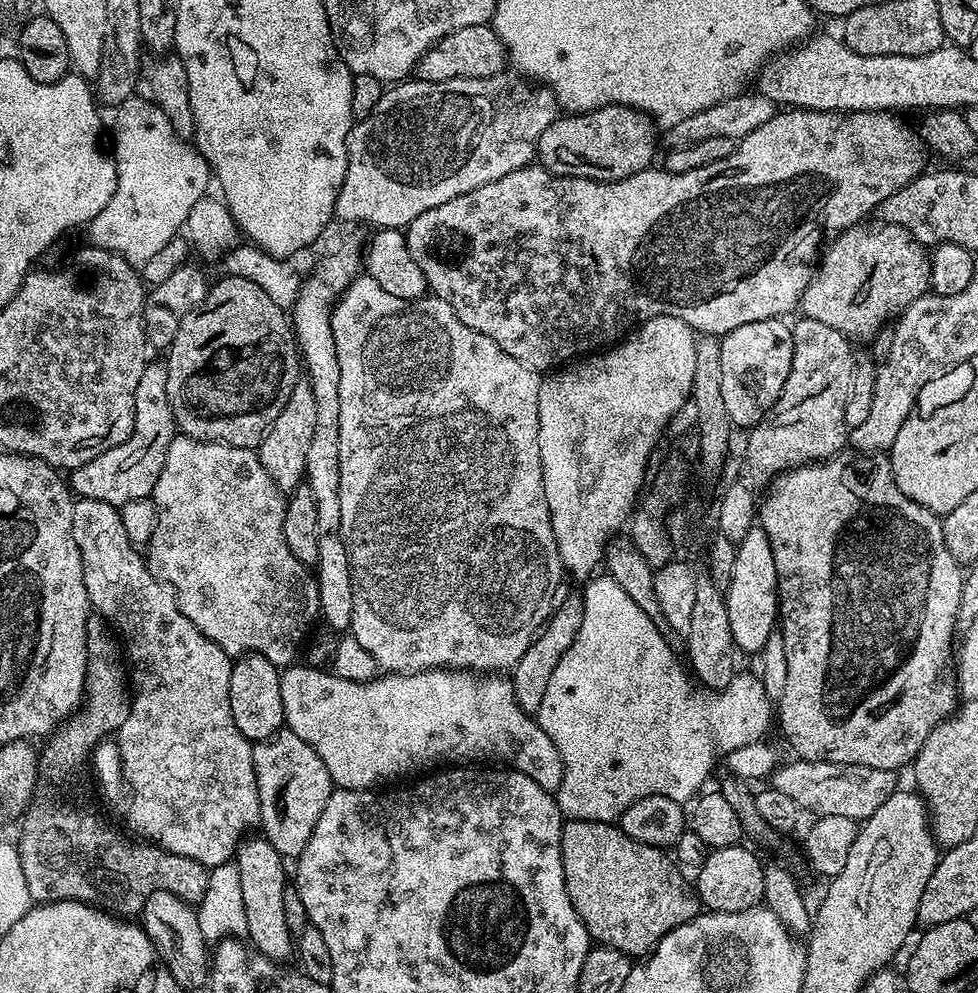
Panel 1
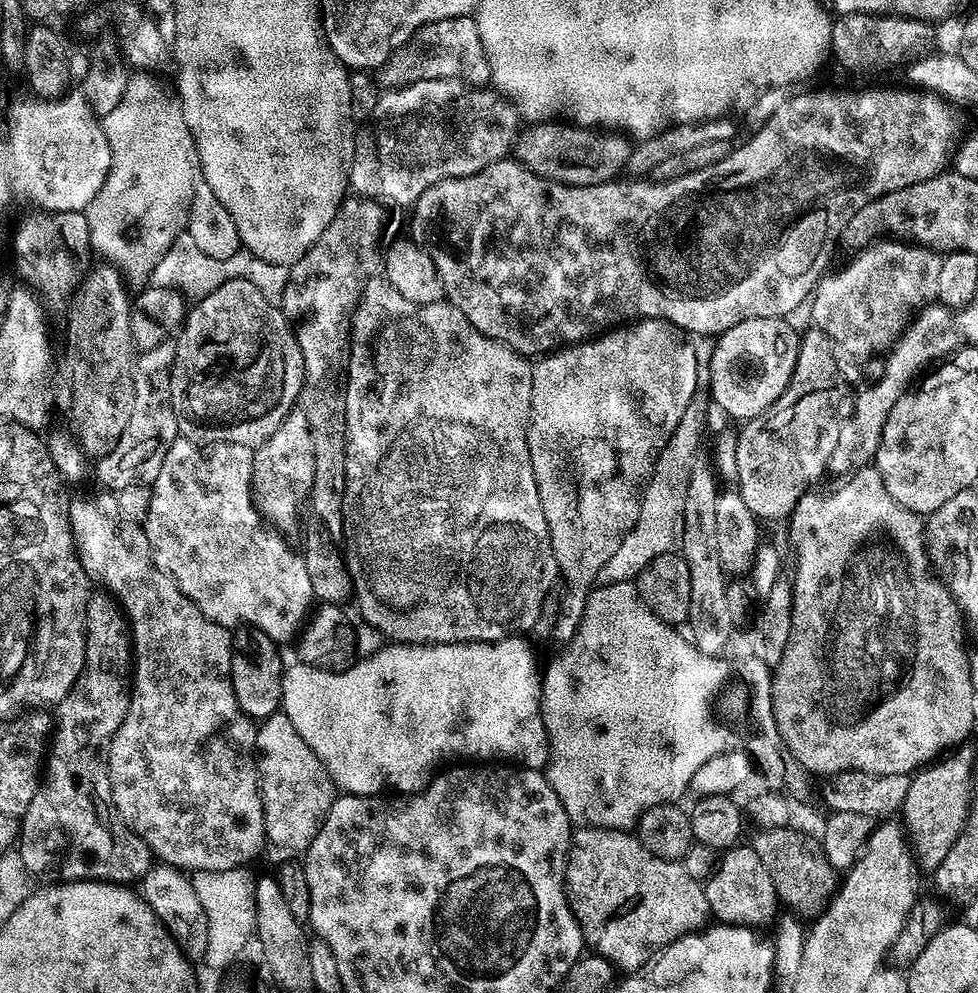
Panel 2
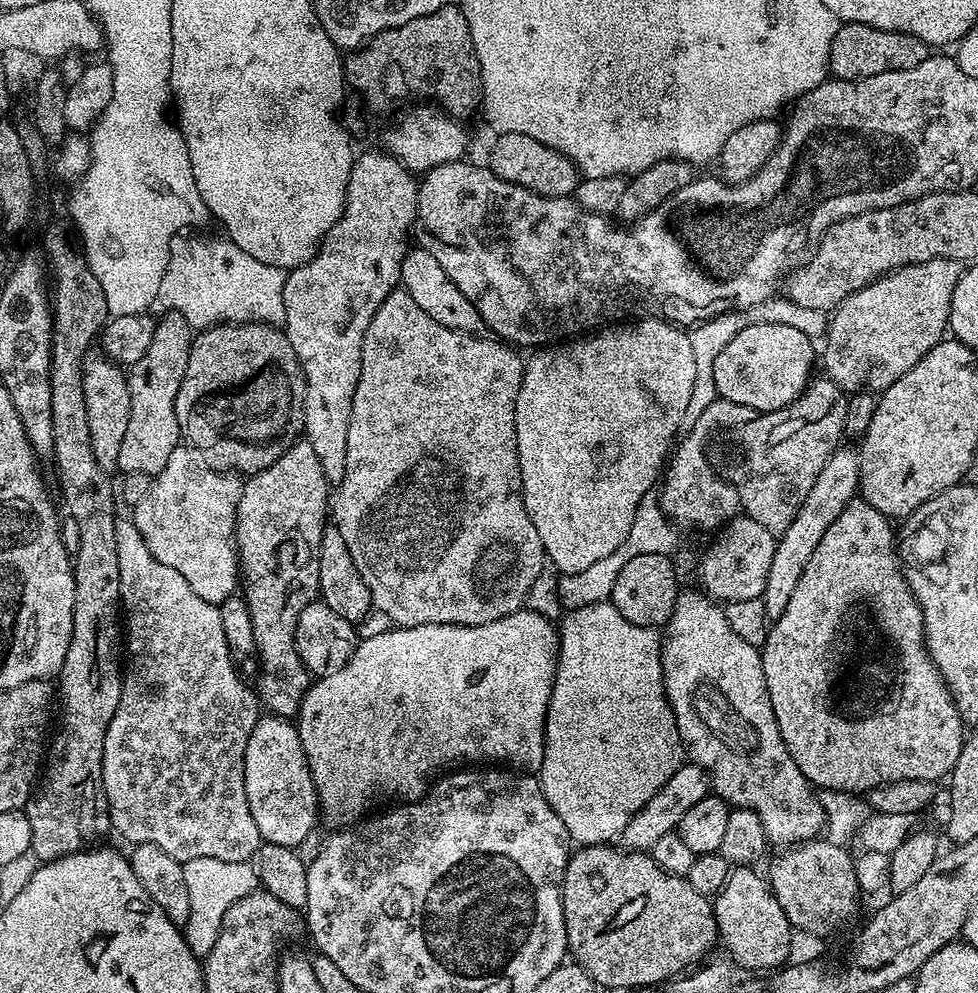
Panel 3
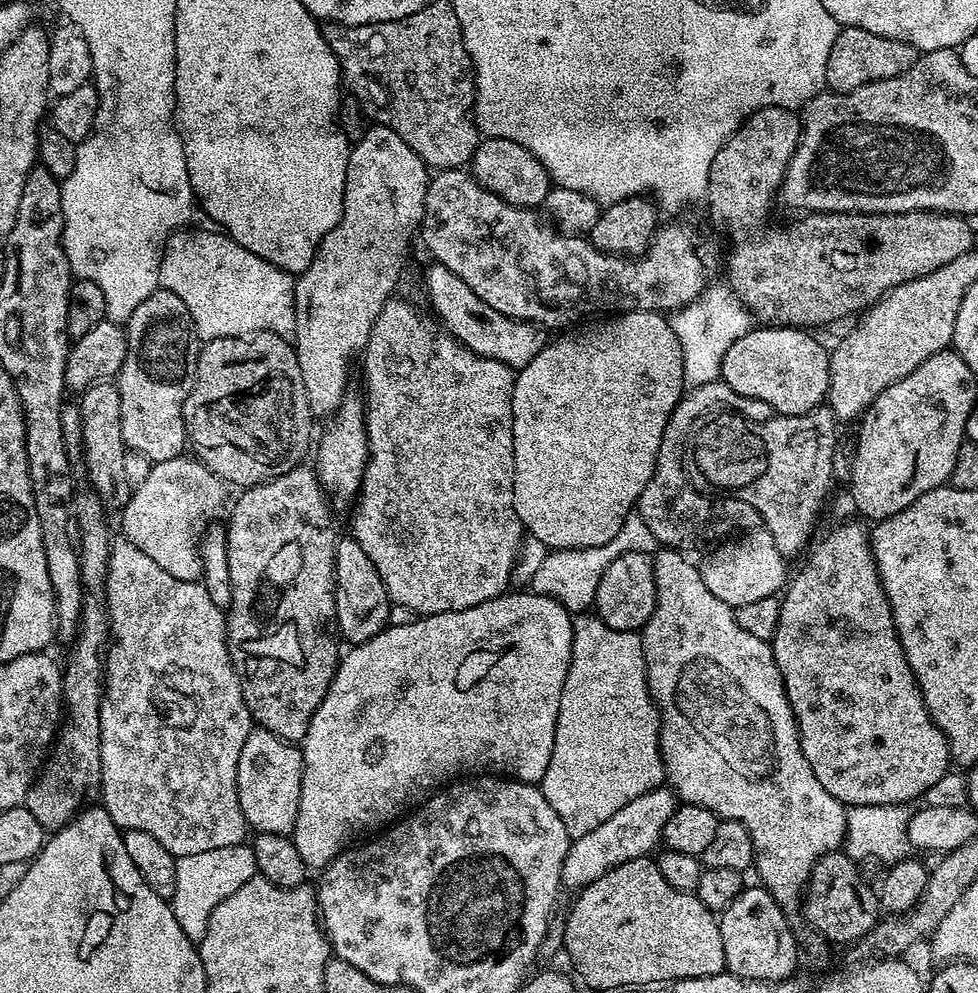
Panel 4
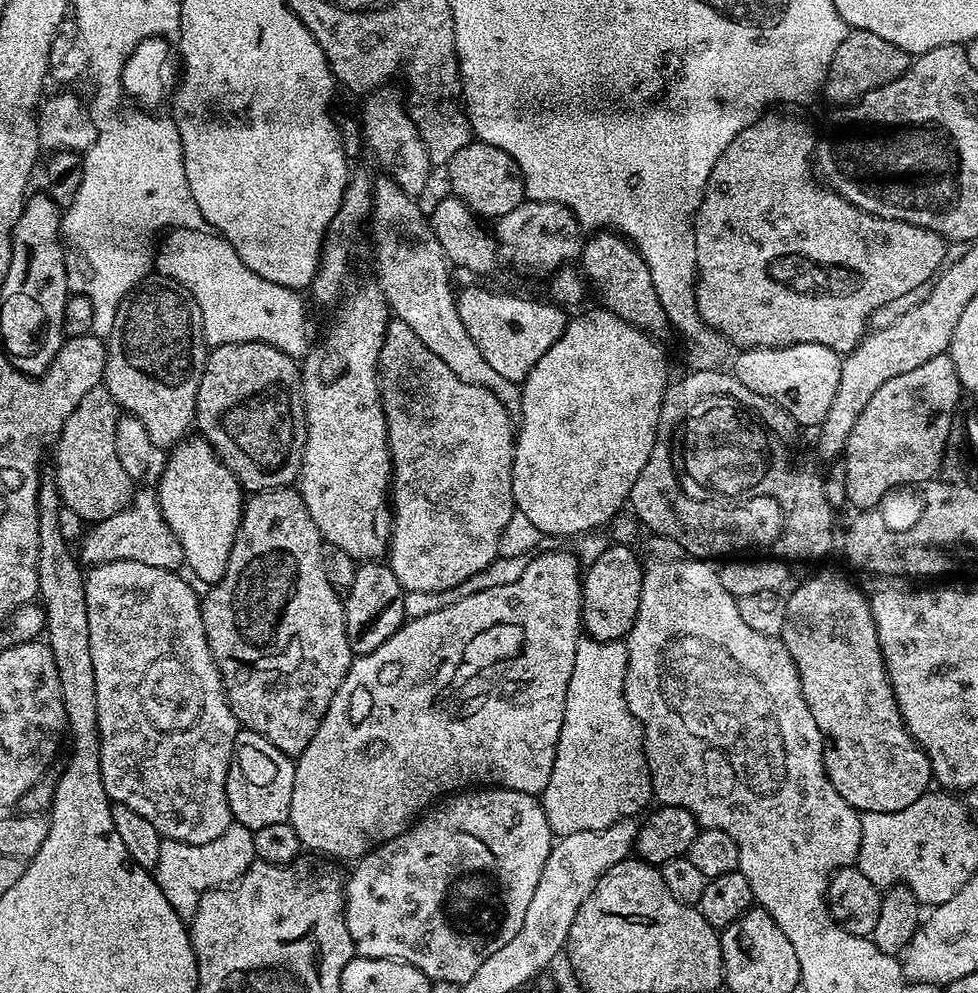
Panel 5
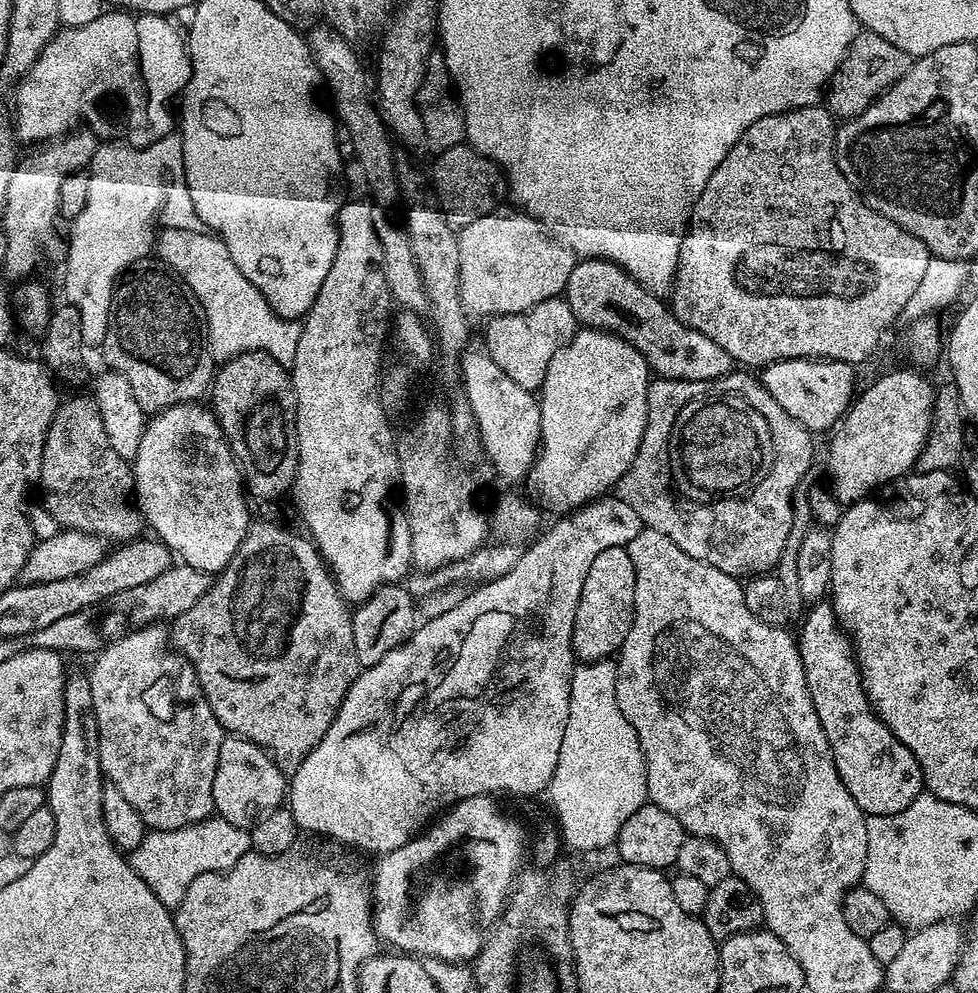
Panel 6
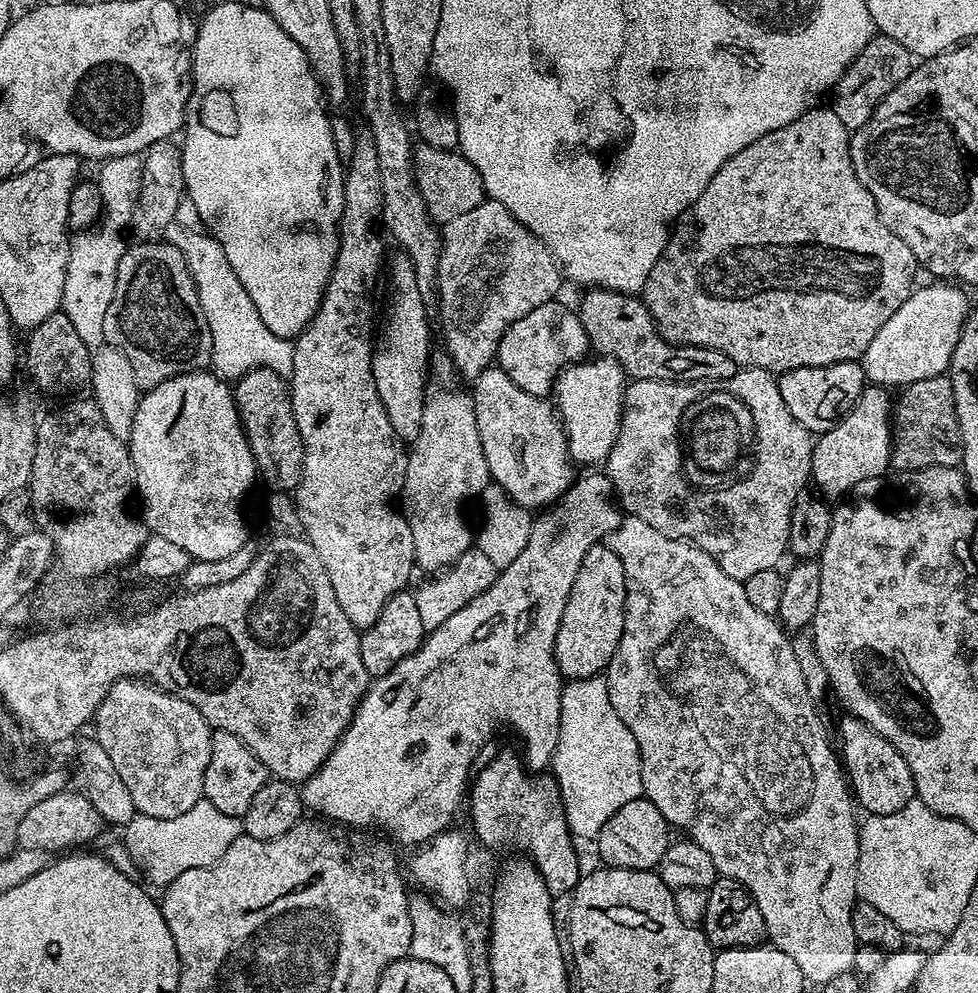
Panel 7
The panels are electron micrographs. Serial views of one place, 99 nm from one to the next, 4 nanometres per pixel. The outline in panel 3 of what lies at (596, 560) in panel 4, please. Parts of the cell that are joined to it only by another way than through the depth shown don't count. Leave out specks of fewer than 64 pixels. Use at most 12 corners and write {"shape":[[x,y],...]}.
{"shape":[[645,496],[626,542],[587,570],[561,575],[568,610],[608,600],[638,554],[672,556],[677,525]]}

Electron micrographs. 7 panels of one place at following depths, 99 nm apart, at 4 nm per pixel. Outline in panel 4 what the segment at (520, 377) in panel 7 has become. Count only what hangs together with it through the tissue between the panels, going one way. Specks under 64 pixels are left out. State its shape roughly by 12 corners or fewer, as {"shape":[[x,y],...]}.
{"shape":[[435,262],[424,288],[449,336],[513,370],[544,349],[545,329],[498,314]]}

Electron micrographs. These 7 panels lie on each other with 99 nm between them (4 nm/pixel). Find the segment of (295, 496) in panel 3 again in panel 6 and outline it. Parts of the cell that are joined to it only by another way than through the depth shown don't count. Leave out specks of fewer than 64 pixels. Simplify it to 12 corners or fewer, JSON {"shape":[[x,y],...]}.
{"shape":[[268,520],[170,644],[286,774],[362,671],[307,535]]}

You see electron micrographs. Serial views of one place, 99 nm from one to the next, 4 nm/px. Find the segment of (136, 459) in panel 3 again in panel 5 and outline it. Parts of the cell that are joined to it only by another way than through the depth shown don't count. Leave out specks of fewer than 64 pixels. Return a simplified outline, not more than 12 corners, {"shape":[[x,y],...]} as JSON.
{"shape":[[186,286],[118,306],[103,383],[157,449],[185,437],[210,347]]}

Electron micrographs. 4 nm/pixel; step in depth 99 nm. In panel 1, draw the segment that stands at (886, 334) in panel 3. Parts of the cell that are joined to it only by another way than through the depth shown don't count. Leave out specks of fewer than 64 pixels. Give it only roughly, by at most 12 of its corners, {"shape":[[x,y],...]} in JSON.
{"shape":[[902,226],[846,228],[798,305],[871,342],[929,295],[932,258]]}

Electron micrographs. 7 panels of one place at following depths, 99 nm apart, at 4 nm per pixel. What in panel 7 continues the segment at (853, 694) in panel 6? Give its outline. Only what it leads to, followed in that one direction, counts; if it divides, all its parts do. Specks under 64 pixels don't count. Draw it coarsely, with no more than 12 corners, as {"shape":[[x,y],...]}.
{"shape":[[857,716],[841,717],[838,756],[869,816],[916,795],[906,758]]}

